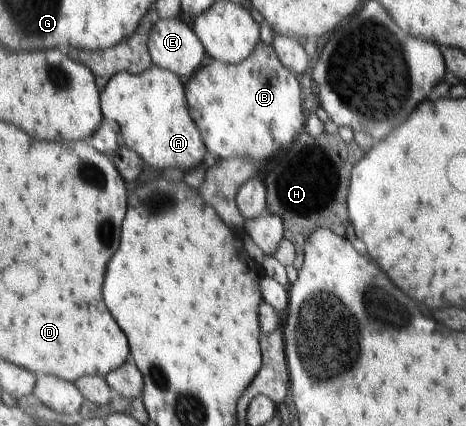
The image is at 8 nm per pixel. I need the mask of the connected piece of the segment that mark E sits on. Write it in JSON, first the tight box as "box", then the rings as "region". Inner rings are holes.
{"box":[148,18,208,81],"region":[[[179,18],[158,21],[149,35],[148,51],[152,64],[183,77],[185,81],[208,59],[193,29]]]}

